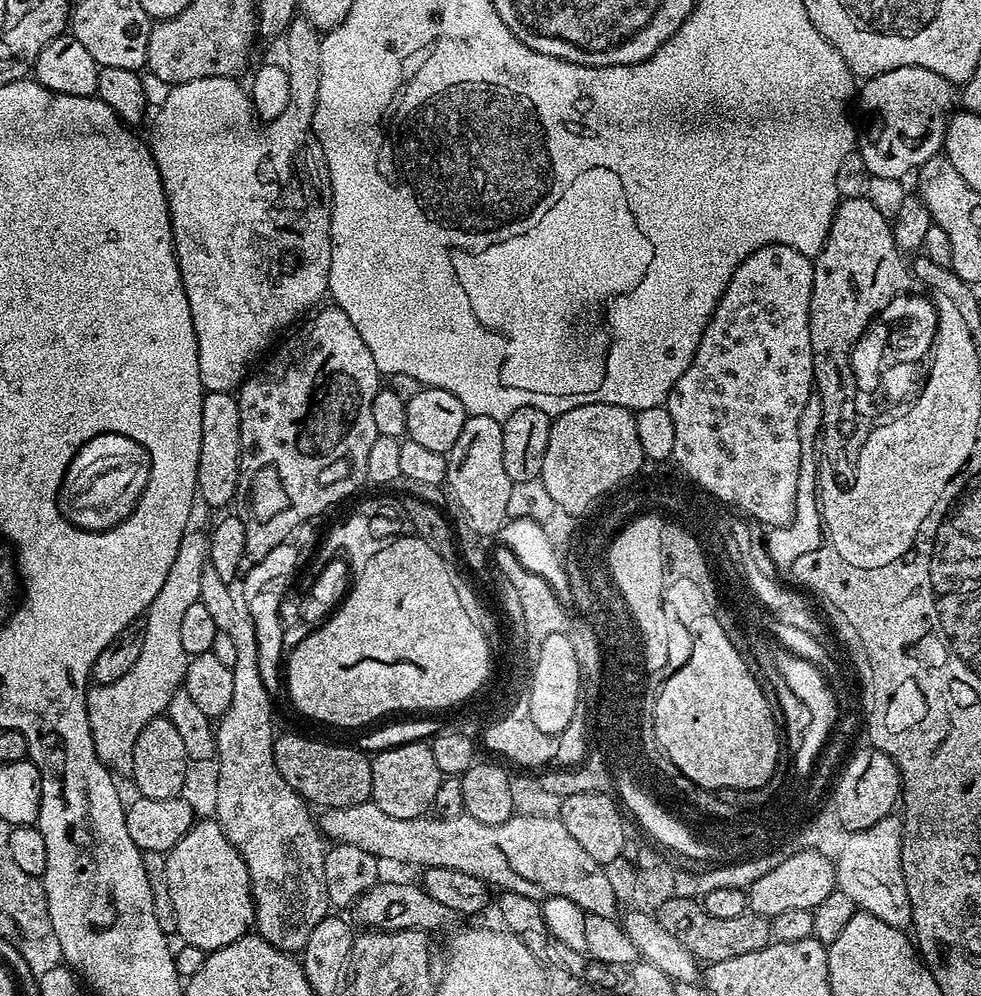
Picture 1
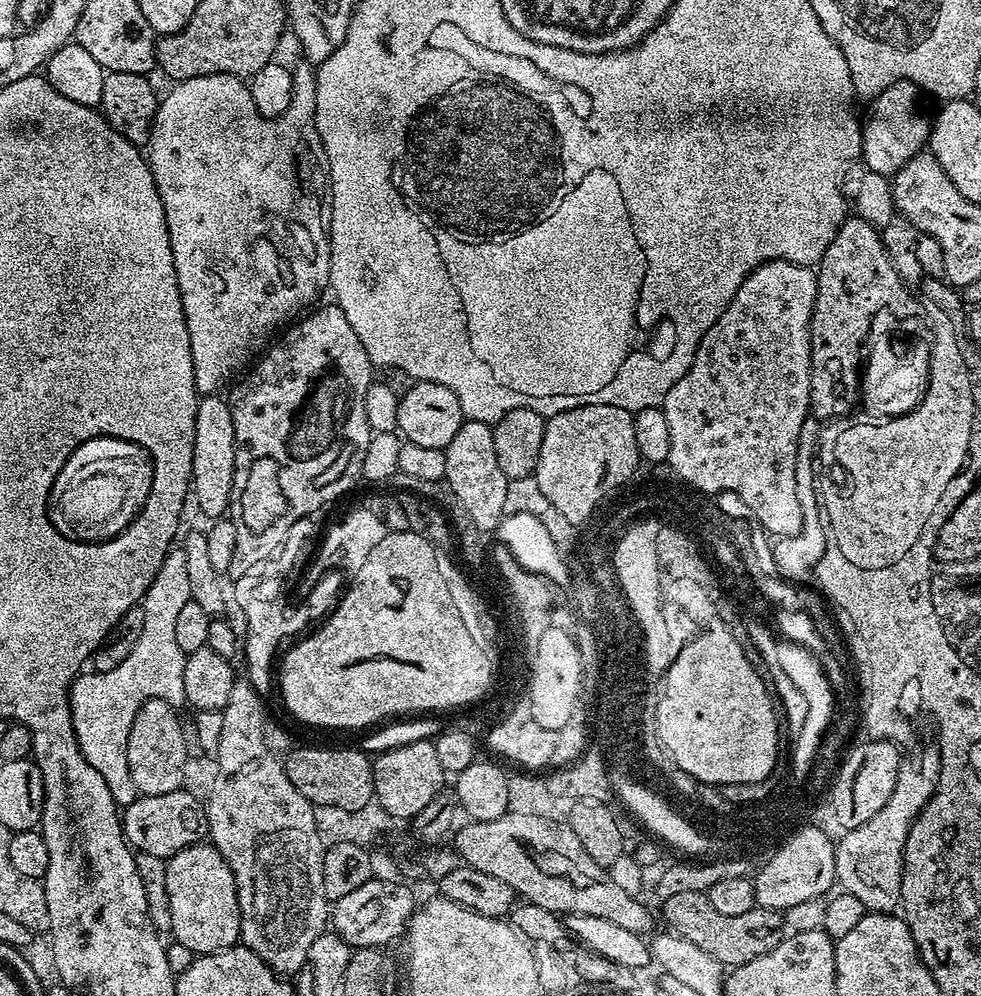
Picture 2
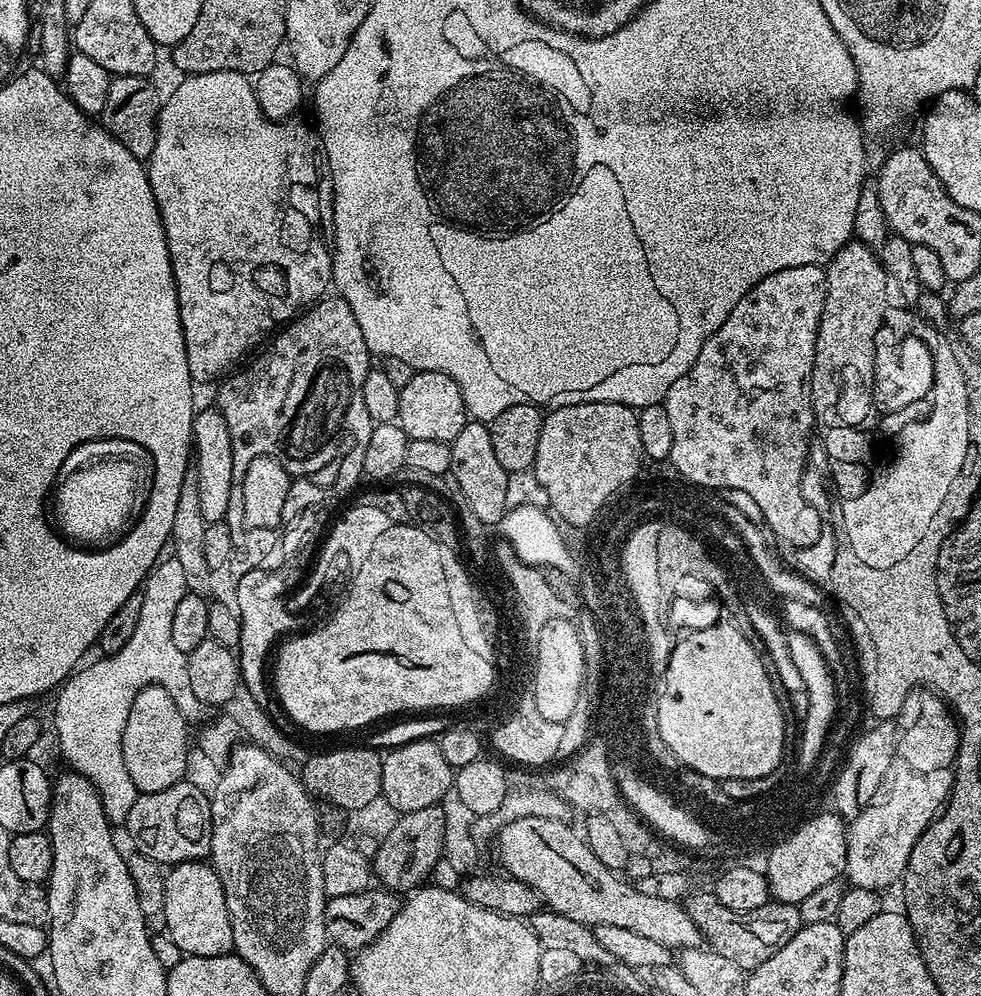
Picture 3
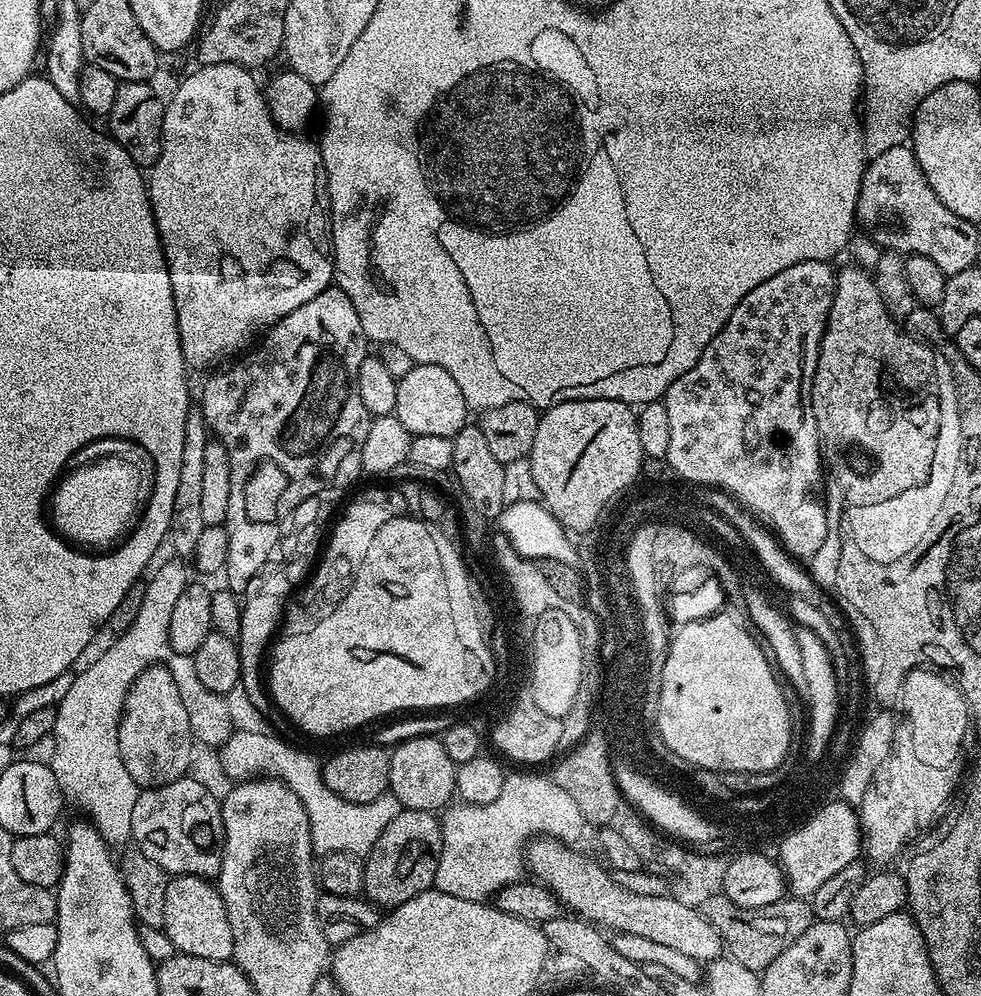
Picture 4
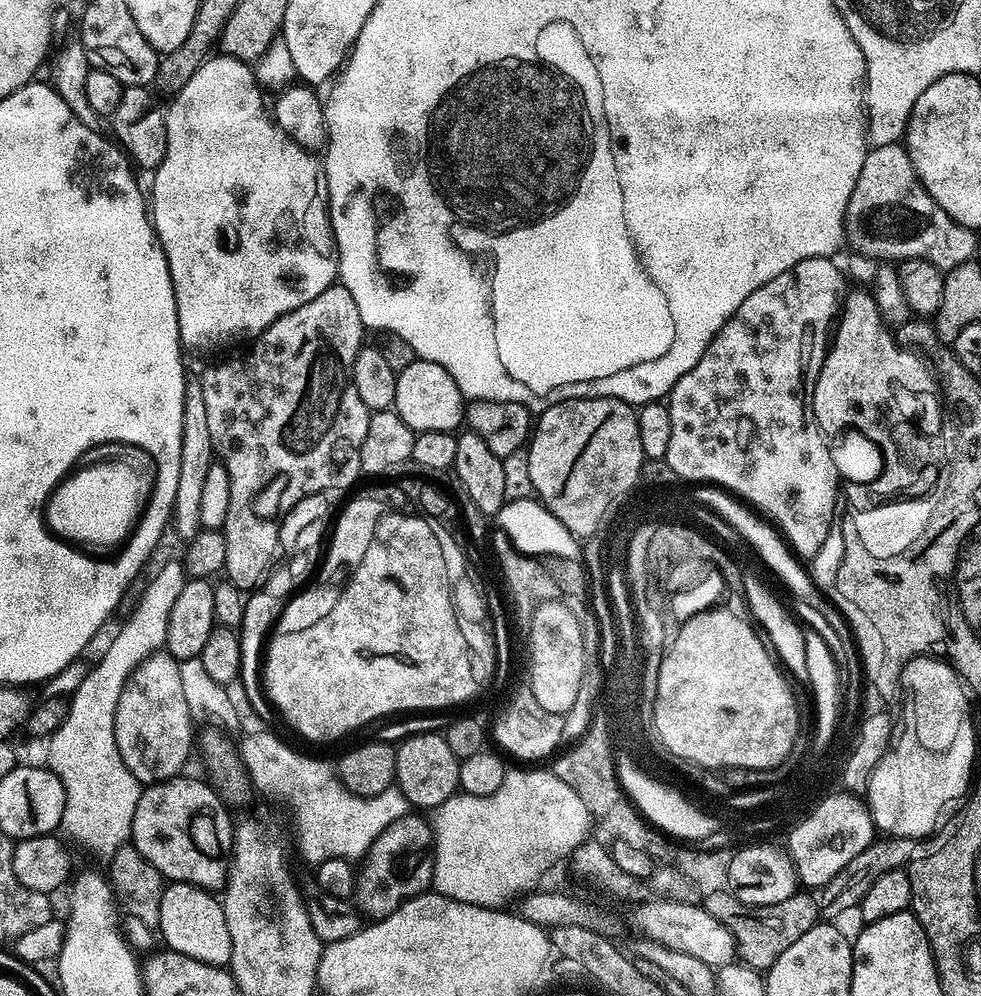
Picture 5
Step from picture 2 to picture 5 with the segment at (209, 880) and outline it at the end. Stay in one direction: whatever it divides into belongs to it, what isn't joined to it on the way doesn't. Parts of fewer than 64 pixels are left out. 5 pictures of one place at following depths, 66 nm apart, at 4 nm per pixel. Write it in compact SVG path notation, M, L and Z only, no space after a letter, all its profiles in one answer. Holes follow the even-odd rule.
M169 883L162 894L162 910L160 911L159 935L164 935L164 940L171 951L186 954L186 958L194 958L198 962L206 962L210 966L223 968L232 963L232 947L230 946L230 929L226 927L226 914L224 905L216 900L207 888L199 888L193 884Z

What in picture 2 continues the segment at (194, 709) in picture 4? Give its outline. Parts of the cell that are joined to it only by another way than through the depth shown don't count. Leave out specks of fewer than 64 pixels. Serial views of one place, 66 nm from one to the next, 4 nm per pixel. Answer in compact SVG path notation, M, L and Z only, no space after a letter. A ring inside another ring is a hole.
M176 546L166 554L154 582L150 582L146 590L142 601L146 623L134 650L130 650L130 655L114 666L114 670L81 671L68 693L80 753L98 774L102 774L102 778L106 778L106 786L110 786L110 794L118 806L133 804L138 795L134 778L130 778L130 762L126 762L126 742L138 710L147 700L184 700L182 674L186 653L182 646L178 646L174 629L178 613L190 599L186 554L183 547Z

